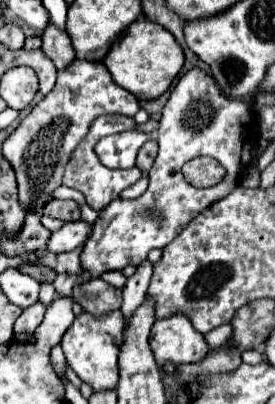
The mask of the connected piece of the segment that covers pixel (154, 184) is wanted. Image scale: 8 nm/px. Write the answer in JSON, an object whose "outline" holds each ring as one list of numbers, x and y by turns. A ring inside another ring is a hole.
{"outline":[[195,67,181,75,175,89,171,91,157,131,125,131,121,135,103,137,95,145,95,153,109,169,132,168,135,166,137,151,145,141,157,141,159,145,157,159,149,169,147,191,133,201,115,199,99,213,99,219,93,223,93,233,83,245,81,253,81,267,85,273,89,273,89,279,95,279,105,271,125,269,127,265,137,267,147,259,151,249,163,249,169,245,193,217,197,217,211,203,225,197,239,183,239,177,251,159,249,151,259,141,257,115,249,111,247,101,225,99,213,77],[201,155,215,157,227,171,223,181,209,189,197,189,181,175,183,163]]}

